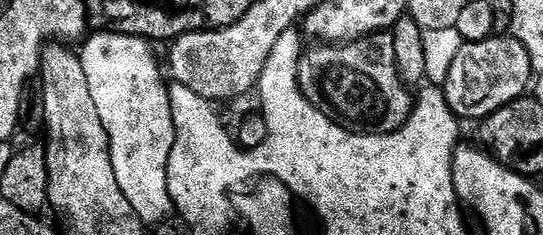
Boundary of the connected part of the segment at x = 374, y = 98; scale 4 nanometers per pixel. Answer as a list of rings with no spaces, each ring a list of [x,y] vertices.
[[[392,31],[377,32],[348,44],[318,43],[297,63],[301,93],[324,116],[350,132],[382,136],[398,132],[409,120],[415,103],[414,93],[402,80],[395,62]]]

